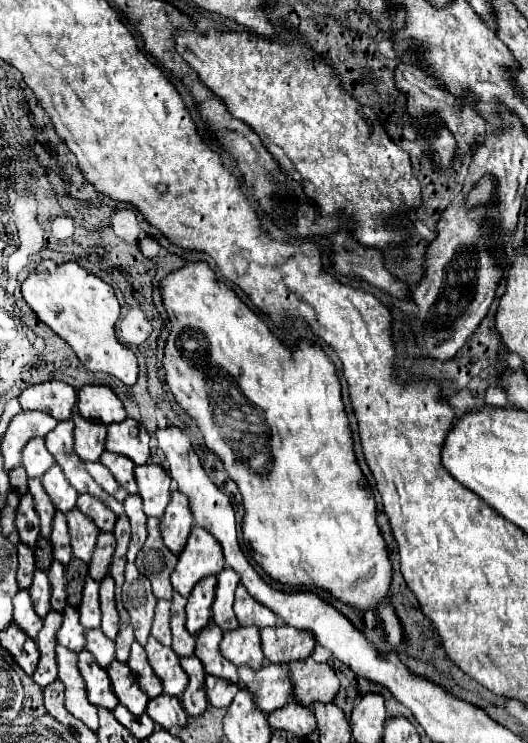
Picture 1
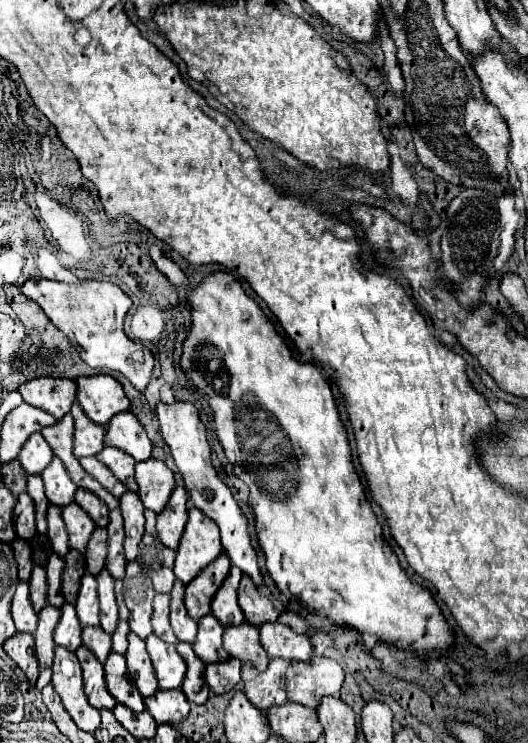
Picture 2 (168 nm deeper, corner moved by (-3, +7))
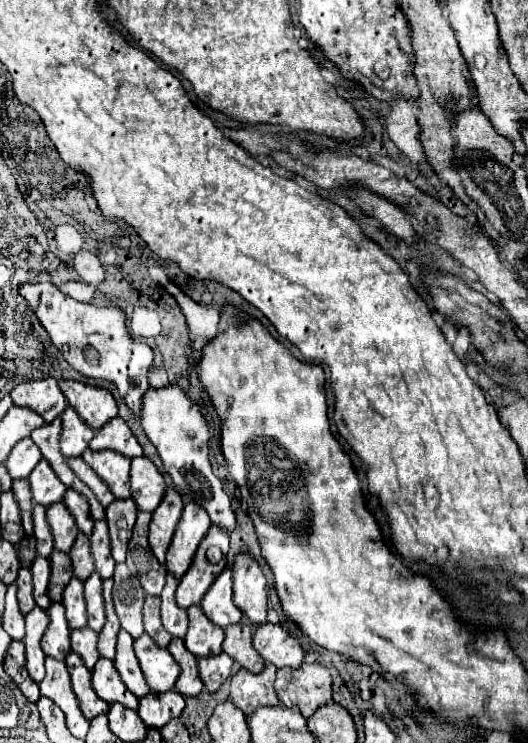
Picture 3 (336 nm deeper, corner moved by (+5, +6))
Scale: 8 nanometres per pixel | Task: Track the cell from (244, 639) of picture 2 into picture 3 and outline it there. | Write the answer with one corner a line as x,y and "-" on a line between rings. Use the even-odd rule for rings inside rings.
236,623
236,625
228,625
224,633
226,633
222,643
224,653
228,653
250,673
260,673
264,669
264,661
252,647
252,627

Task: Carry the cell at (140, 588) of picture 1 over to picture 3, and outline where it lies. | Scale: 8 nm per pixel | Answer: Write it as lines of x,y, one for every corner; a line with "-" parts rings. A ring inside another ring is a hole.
118,563
116,571
114,571
114,607
116,607
116,615
120,617
120,625
122,629
126,629
134,639
138,639
144,633
144,625
142,625
142,603
144,603
144,589
138,581
138,577
134,577
126,563

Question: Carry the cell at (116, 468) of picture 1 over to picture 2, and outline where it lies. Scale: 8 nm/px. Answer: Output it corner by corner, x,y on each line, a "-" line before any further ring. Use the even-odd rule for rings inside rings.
104,448
96,458
98,458
104,466
108,466
108,468
112,470
112,474
114,474
128,490
132,490
132,492
138,490
138,484
136,484
136,480
134,480
134,464
136,464
136,460
134,460
130,454
122,452
122,450
118,450
118,448

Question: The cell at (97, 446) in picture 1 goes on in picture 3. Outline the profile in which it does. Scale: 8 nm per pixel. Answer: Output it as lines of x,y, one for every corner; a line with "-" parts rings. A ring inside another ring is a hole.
66,407
62,413
62,435
60,449
64,457
80,457
94,437
94,429
88,427
72,407

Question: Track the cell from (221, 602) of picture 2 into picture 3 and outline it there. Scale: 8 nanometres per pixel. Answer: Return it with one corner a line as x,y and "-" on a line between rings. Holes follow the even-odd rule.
226,567
214,585
208,589
208,593
202,599
202,611
204,615
216,623
218,627
228,627
232,623
238,623
242,613
232,601
232,577
230,577
230,567

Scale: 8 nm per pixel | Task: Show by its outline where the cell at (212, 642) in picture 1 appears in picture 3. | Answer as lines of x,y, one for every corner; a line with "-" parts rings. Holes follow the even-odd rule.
198,605
188,609
188,633
184,637
186,649
194,657
210,657
222,653
222,641
224,641
224,631
214,625

